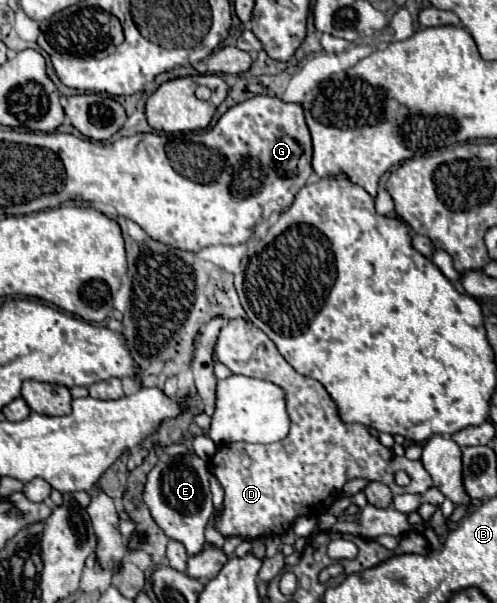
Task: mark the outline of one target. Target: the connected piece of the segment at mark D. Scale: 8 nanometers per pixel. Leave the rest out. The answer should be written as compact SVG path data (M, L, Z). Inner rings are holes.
M242 318L226 322L214 348L214 362L226 364L234 374L262 378L282 386L292 420L290 434L280 442L232 442L220 446L212 458L214 476L224 488L224 512L214 520L214 528L224 538L240 536L244 540L254 540L284 534L294 518L324 514L332 506L332 502L326 500L334 500L342 486L352 478L382 482L394 494L418 494L432 486L430 474L422 470L420 460L408 460L404 456L394 456L392 460L392 452L364 426L342 422L338 406L326 388L318 380L298 374L278 352L274 342L254 324ZM398 470L404 470L410 476L408 486L396 486L394 472Z

